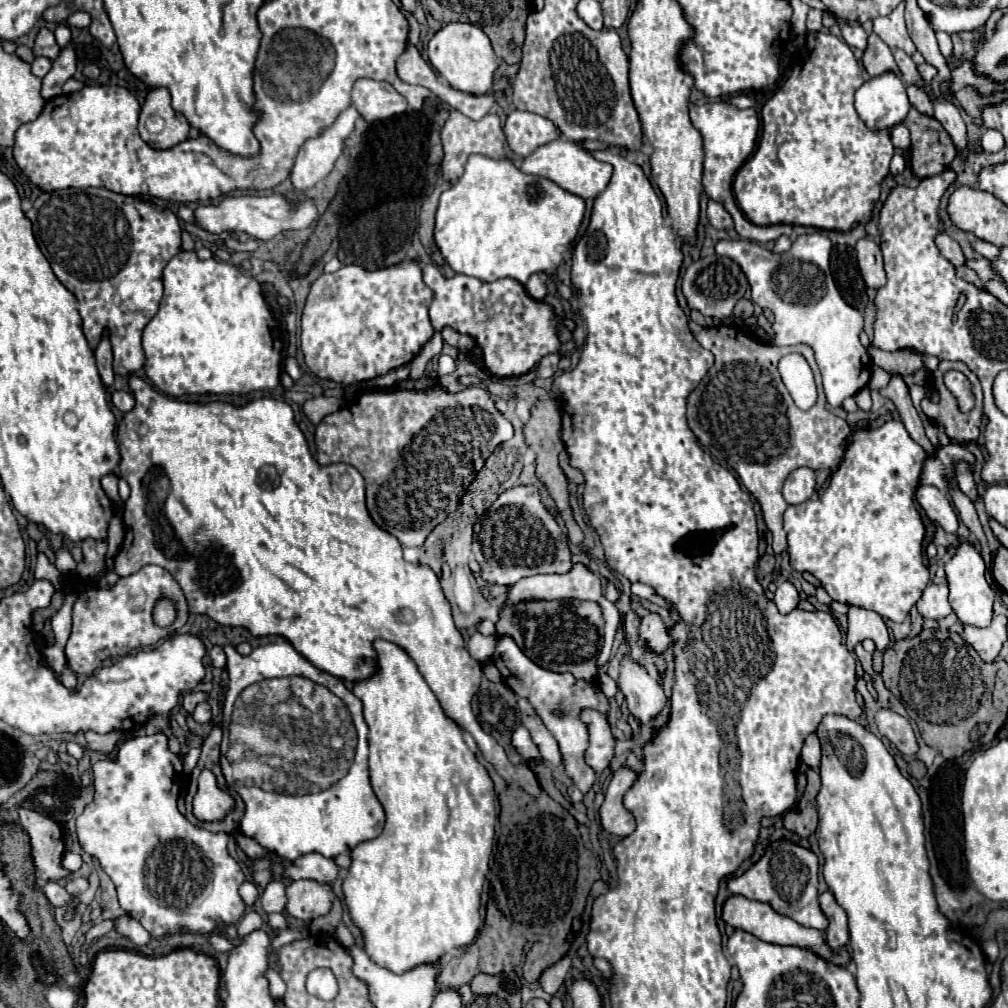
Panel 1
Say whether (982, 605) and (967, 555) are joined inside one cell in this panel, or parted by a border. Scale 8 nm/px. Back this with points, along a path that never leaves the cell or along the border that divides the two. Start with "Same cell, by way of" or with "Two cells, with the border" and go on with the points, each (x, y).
Same cell, by way of (972, 588)

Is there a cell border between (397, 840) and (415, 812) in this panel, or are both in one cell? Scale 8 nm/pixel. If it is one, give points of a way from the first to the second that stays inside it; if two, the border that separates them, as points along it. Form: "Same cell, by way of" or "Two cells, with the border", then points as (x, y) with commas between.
Same cell, by way of (406, 825)

